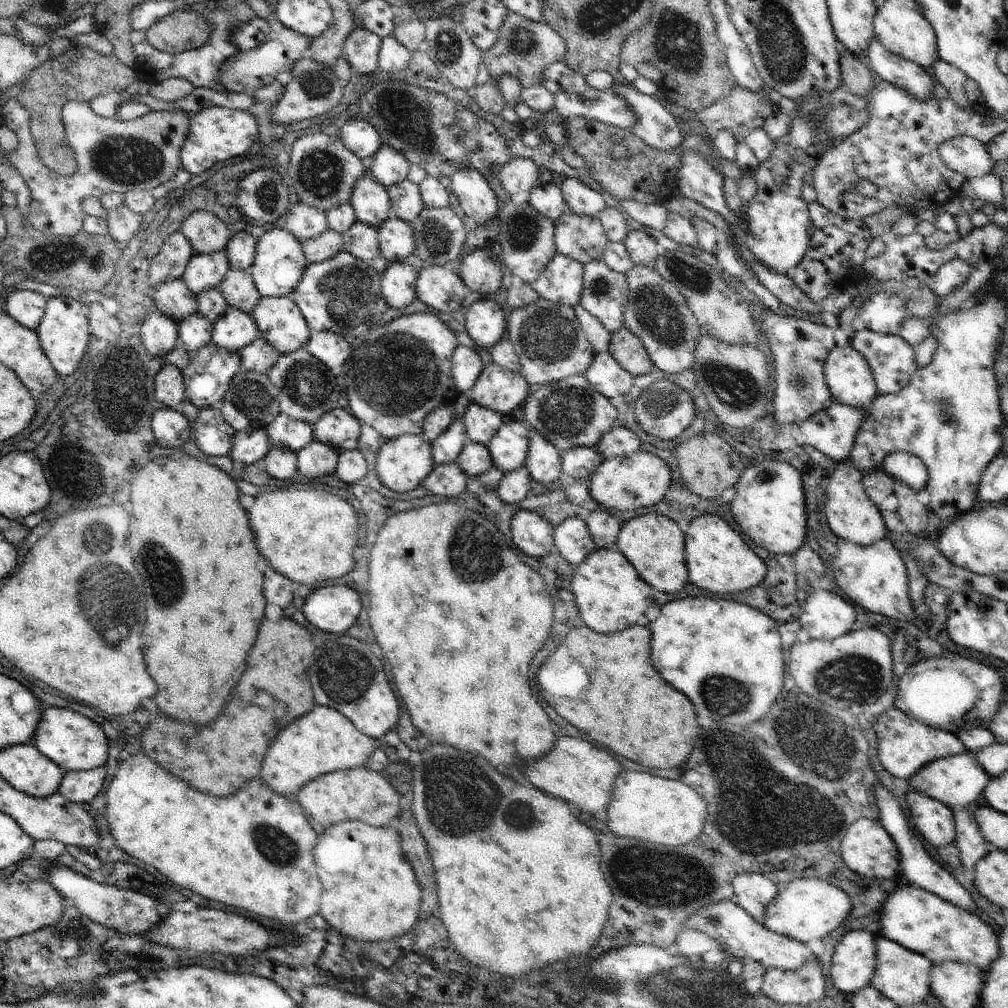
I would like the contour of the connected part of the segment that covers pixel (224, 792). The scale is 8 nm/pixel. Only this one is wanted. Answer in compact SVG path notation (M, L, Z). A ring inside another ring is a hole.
M282 618L280 622L264 620L258 640L250 650L246 672L236 690L230 694L224 716L208 728L178 724L176 720L160 716L144 732L140 753L150 756L198 792L222 798L236 794L259 776L274 736L316 706L308 684L314 650L316 646L312 642L312 634L292 618Z

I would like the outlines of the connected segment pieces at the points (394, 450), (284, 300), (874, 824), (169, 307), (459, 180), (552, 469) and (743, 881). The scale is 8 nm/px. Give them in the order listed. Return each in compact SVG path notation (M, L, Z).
M402 434L396 438L386 439L382 444L375 462L375 470L382 484L398 493L414 490L423 484L424 478L436 466L433 459L431 443L422 438L422 435Z
M261 297L251 314L260 337L282 355L302 349L313 334L298 306L288 297Z
M860 818L848 828L842 839L841 854L846 866L854 872L872 878L899 878L901 856L896 842L880 820Z
M183 278L158 284L152 289L151 297L157 310L178 323L190 313L197 312L196 295L186 286Z
M474 166L460 168L458 172L454 172L451 182L460 206L477 224L486 226L498 215L500 208L496 193L486 176L478 172Z
M526 421L526 430L531 432L530 444L528 444L528 456L526 456L525 464L530 472L530 478L541 489L549 490L553 488L552 483L558 480L558 476L562 474L561 458L562 453L554 444L550 444L540 432L534 431L534 428Z
M760 873L738 874L733 880L736 904L746 910L759 923L764 920L766 906L774 900L780 887L768 879L768 876Z

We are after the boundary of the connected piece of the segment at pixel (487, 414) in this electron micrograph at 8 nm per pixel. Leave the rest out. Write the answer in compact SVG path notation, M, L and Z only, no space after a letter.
M468 402L468 410L466 410L462 420L467 430L467 438L476 444L487 444L494 438L494 434L502 426L507 419L502 413L494 412L490 408L478 406L474 402Z

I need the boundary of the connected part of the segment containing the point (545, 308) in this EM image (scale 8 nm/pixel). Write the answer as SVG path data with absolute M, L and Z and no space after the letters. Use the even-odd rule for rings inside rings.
M540 298L530 306L513 311L507 328L509 341L514 345L514 352L518 355L520 366L522 366L520 374L526 378L530 386L532 384L543 385L574 375L584 375L596 354L582 331L574 307L568 306L568 304L554 303Z

